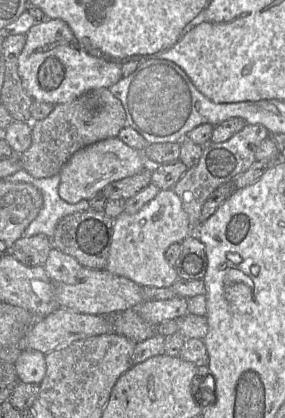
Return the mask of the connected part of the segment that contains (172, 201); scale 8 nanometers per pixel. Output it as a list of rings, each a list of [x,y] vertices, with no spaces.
[[[172,189],[160,190],[155,198],[135,214],[123,212],[115,219],[105,269],[112,274],[126,277],[142,287],[171,287],[179,277],[175,267],[167,262],[165,252],[171,244],[182,243],[190,235],[192,235],[192,226],[180,197]]]

